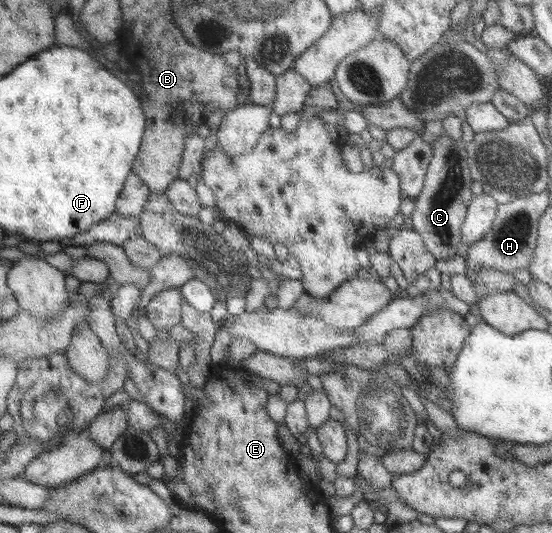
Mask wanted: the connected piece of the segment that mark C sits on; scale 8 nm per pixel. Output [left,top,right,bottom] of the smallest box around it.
[409,131,473,260]

